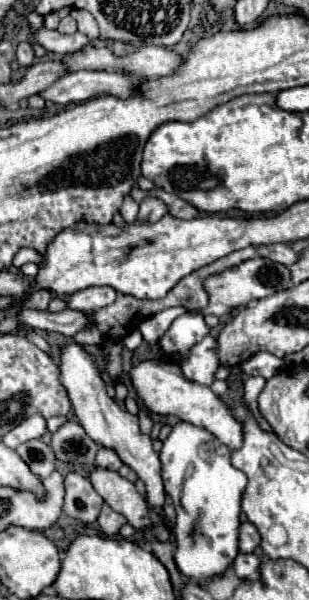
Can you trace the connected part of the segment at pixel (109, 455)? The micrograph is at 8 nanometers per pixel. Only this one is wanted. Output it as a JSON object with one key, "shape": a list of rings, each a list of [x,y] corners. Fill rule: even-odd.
{"shape":[[[100,447],[98,453],[96,453],[96,465],[98,465],[98,467],[104,467],[104,469],[114,469],[114,471],[118,471],[118,469],[122,467],[122,461],[120,461],[120,457],[116,455],[116,451],[106,449],[106,447]]]}

